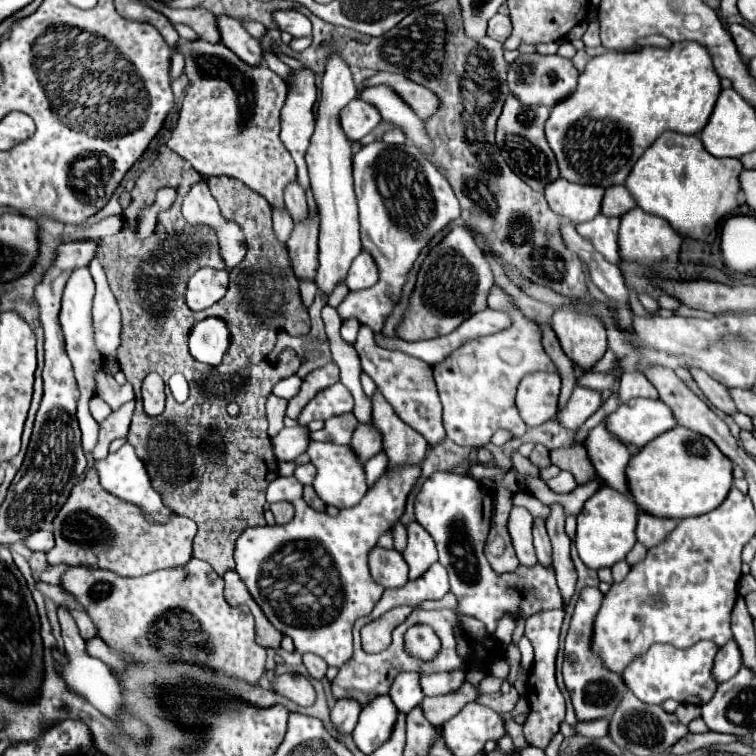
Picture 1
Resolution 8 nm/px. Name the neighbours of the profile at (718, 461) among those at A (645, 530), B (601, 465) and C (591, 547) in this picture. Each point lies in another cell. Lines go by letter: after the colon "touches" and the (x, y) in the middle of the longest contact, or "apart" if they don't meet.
A: touches (658, 516)
B: touches (626, 476)
C: touches (635, 502)

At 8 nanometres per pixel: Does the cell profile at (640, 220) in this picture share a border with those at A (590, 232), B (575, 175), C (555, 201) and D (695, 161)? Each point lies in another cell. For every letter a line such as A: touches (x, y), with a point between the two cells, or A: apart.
A: touches (617, 241)
B: apart
C: apart
D: touches (662, 218)

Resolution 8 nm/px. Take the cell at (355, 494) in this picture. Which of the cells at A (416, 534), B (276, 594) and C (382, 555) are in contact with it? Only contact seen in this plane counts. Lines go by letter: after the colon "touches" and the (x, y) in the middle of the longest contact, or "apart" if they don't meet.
A: apart
B: touches (357, 502)
C: apart

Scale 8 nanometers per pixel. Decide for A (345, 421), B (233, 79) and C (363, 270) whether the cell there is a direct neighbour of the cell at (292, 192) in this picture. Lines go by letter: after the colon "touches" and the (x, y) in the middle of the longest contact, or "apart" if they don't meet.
A: apart
B: touches (283, 191)
C: apart

